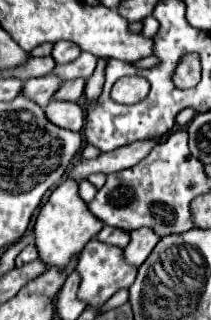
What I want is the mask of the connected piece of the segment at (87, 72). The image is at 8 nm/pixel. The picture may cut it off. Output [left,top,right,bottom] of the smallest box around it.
[52,52,98,81]

